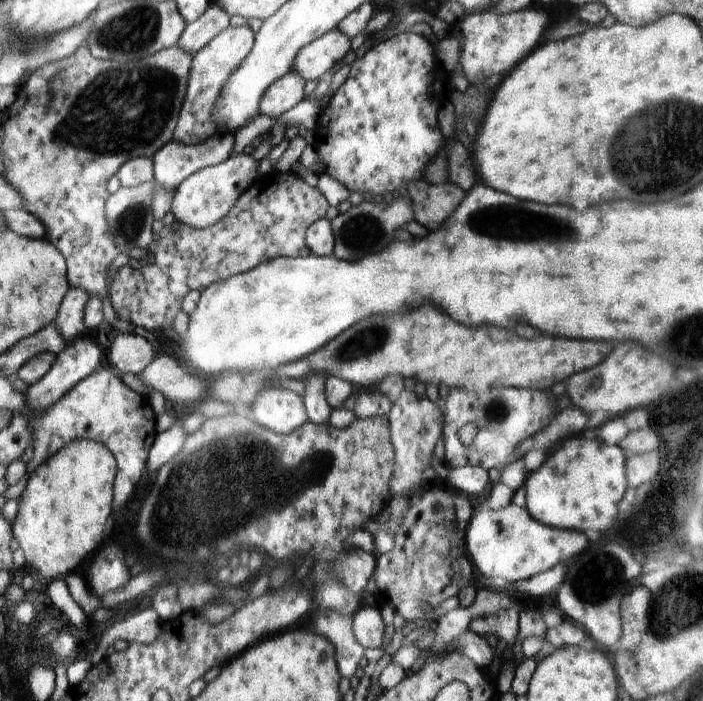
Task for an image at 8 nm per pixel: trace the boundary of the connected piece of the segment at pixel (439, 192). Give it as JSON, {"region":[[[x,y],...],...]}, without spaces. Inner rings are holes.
{"region":[[[422,179],[412,182],[405,193],[409,198],[412,218],[426,230],[440,229],[444,220],[455,212],[467,194],[460,186],[448,180],[443,183],[426,184]]]}

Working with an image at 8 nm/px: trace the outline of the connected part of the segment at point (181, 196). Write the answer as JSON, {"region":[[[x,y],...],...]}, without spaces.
{"region":[[[230,155],[224,162],[201,168],[185,178],[175,190],[171,211],[175,220],[188,224],[190,228],[206,228],[220,222],[226,216],[237,198],[257,178],[259,162],[252,155]]]}

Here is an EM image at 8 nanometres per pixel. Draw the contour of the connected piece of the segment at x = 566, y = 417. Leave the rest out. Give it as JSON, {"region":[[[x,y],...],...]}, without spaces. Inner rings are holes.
{"region":[[[568,405],[558,416],[554,416],[546,426],[546,434],[540,432],[534,436],[534,448],[548,450],[554,442],[568,438],[568,434],[582,432],[588,426],[591,414],[582,412],[580,408],[574,405]],[[546,436],[546,438],[544,438]]]}

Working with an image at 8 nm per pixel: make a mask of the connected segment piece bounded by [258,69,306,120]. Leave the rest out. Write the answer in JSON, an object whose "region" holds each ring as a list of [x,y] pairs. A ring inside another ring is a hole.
{"region":[[[292,69],[265,90],[258,104],[258,115],[268,116],[272,120],[280,118],[284,112],[292,110],[305,98],[305,84],[304,78],[300,78],[300,74],[296,74],[296,70]]]}

